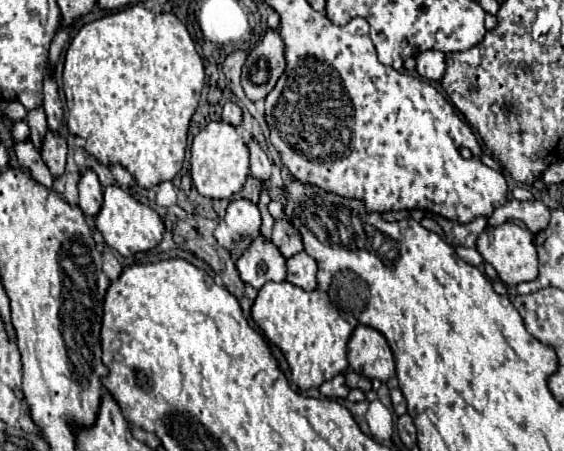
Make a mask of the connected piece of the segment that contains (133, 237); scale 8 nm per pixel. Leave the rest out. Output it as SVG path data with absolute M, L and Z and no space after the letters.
M110 185L104 189L104 205L96 215L96 229L104 235L106 245L118 251L122 257L132 257L134 253L154 249L166 233L162 217L154 209L136 201L130 193L122 191L118 185Z

